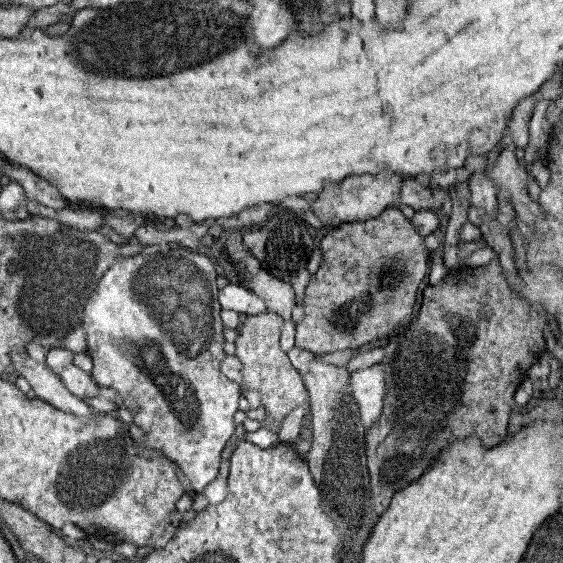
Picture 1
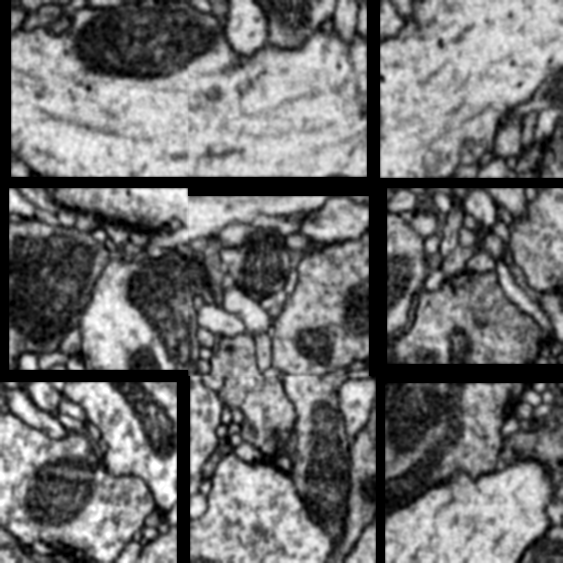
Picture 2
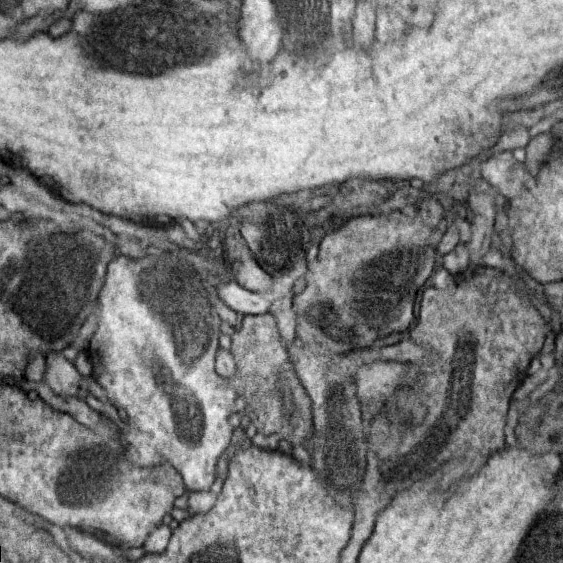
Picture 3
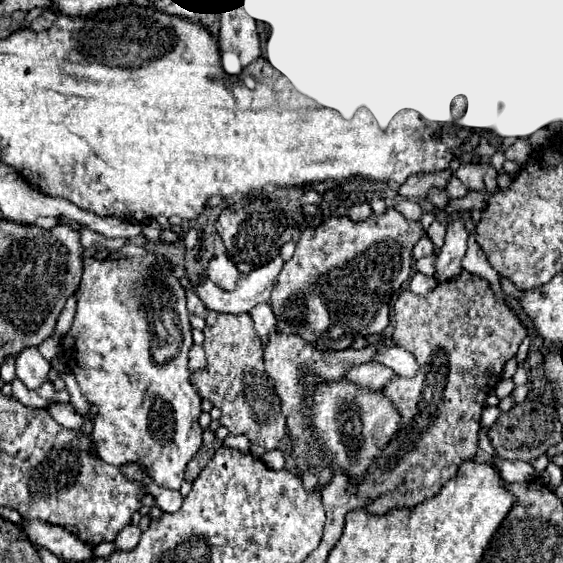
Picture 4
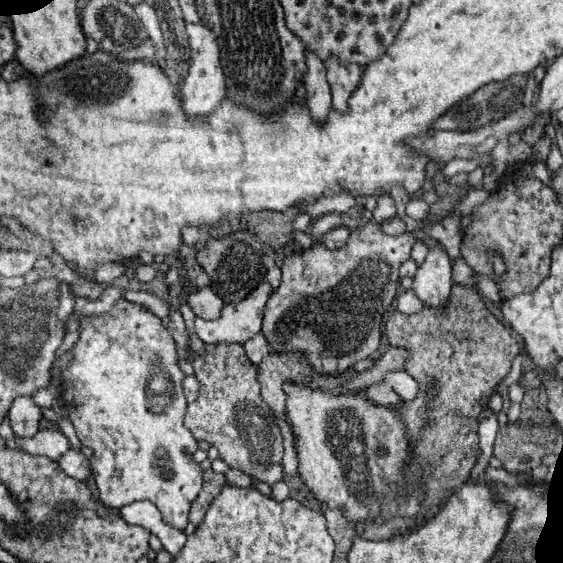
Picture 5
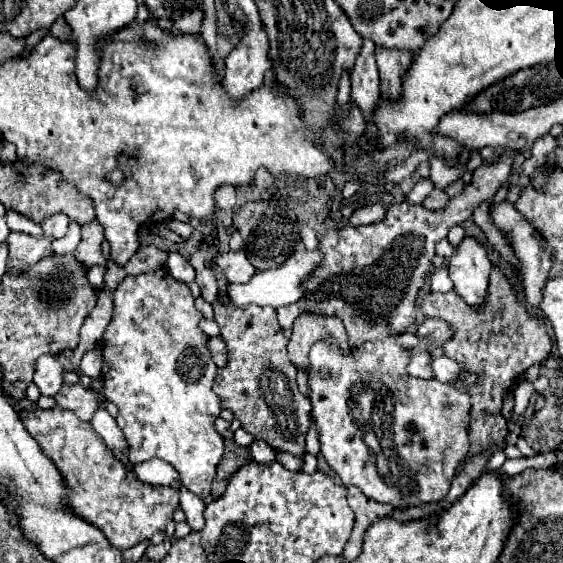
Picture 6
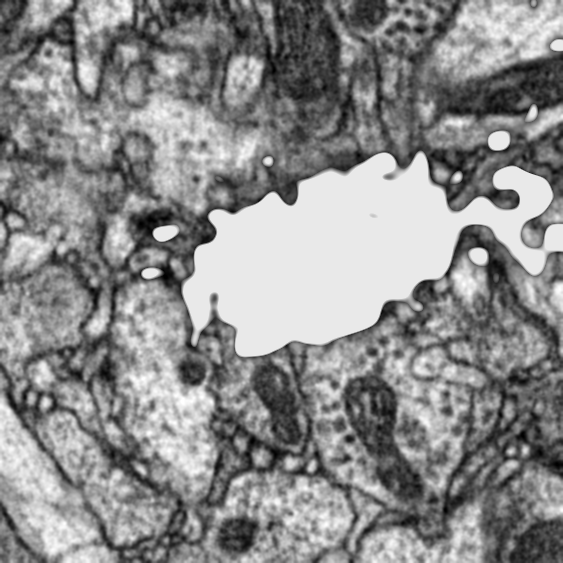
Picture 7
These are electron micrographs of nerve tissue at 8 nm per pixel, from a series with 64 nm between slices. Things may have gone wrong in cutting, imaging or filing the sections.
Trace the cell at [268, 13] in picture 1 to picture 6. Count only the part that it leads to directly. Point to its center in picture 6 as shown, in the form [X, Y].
[246, 65]

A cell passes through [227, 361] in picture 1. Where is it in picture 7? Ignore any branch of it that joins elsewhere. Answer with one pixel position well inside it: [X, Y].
[207, 344]

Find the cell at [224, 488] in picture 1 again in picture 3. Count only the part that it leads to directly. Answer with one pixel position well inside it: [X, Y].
[201, 501]

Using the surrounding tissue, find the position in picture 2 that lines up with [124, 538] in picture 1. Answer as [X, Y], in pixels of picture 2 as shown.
[93, 555]

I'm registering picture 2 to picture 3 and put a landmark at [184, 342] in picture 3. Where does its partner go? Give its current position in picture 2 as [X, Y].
[176, 348]

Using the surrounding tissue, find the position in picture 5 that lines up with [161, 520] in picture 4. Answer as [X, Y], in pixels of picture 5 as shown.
[170, 558]

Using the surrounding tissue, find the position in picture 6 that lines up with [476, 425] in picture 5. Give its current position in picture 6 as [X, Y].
[504, 407]

